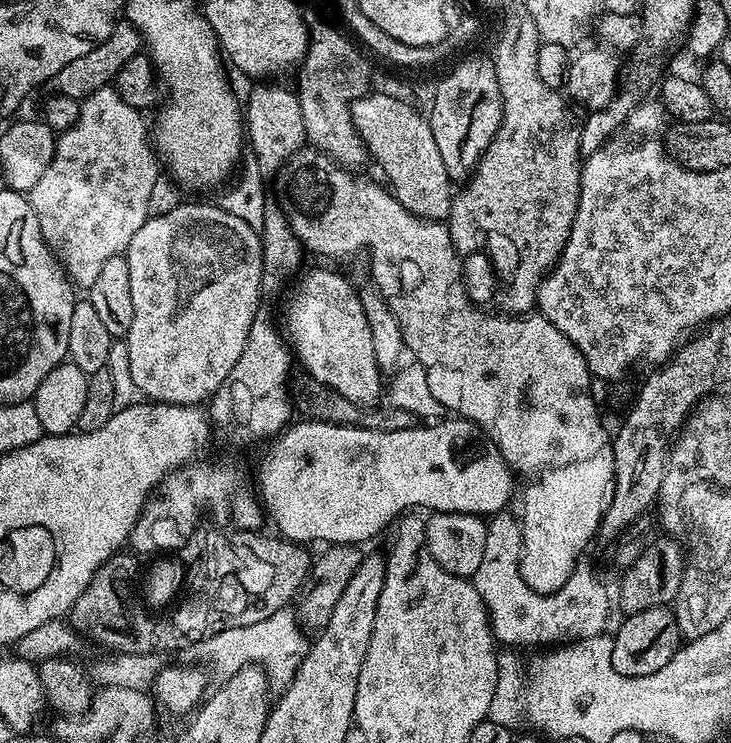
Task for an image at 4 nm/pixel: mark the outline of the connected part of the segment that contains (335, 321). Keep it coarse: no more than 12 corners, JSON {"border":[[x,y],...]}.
{"border":[[312,268],[283,327],[307,375],[359,408],[382,373],[357,285]]}

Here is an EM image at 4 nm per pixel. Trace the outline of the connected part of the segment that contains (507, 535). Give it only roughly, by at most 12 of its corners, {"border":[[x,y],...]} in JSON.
{"border":[[487,521],[470,578],[504,646],[603,635],[607,588],[580,562],[561,589],[520,573],[523,530]]}

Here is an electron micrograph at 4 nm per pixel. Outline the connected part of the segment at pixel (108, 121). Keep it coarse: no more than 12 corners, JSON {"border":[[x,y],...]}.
{"border":[[80,101],[27,193],[77,289],[127,253],[162,175],[141,109]]}

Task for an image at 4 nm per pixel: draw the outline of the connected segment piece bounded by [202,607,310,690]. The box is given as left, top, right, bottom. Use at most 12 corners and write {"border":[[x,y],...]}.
{"border":[[286,607],[204,641],[230,677],[259,664],[273,689],[291,683],[310,640]]}

